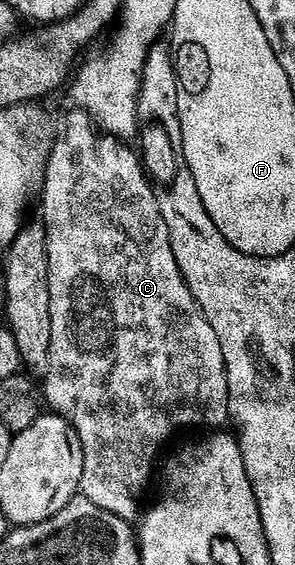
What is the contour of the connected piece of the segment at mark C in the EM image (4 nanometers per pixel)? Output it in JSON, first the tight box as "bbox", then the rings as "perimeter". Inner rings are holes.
{"bbox":[42,112,229,523],"perimeter":[[[72,112],[64,122],[64,131],[55,135],[50,146],[48,167],[44,169],[44,215],[42,221],[46,232],[48,249],[48,275],[50,276],[50,356],[48,373],[42,378],[42,394],[53,411],[65,418],[76,429],[78,440],[82,444],[84,467],[80,481],[80,494],[90,504],[98,504],[106,512],[118,516],[130,523],[137,521],[140,510],[140,497],[152,478],[152,469],[156,466],[156,457],[160,449],[175,436],[179,430],[192,430],[195,426],[224,428],[229,425],[228,413],[228,373],[224,367],[222,344],[204,319],[204,313],[190,292],[178,264],[174,260],[174,248],[170,244],[170,232],[166,220],[160,211],[160,200],[148,174],[145,173],[141,157],[121,139],[101,132],[89,114]]]}

